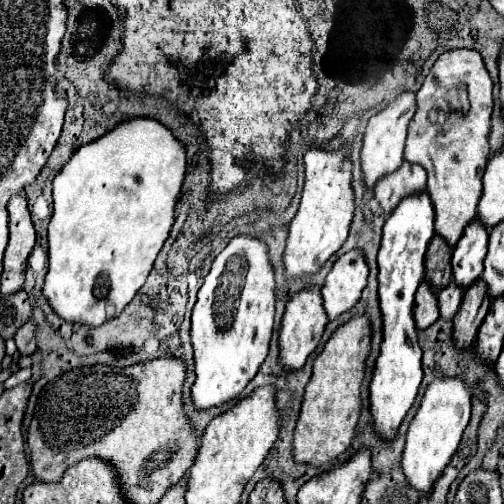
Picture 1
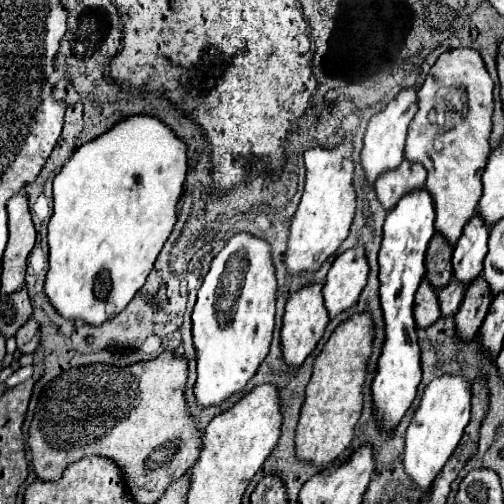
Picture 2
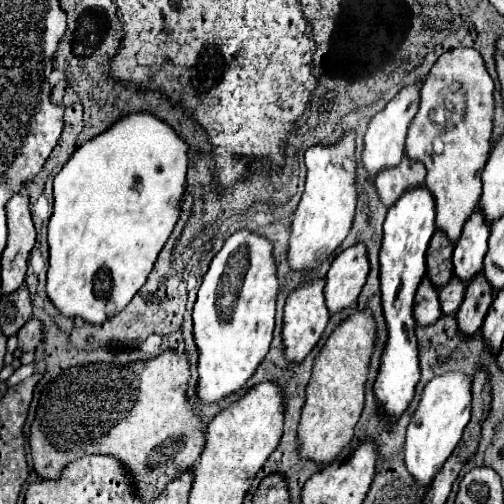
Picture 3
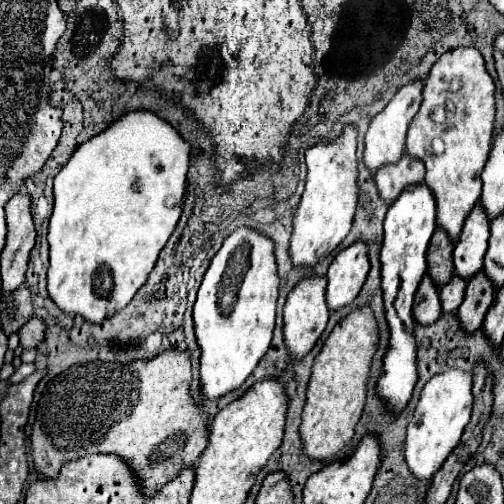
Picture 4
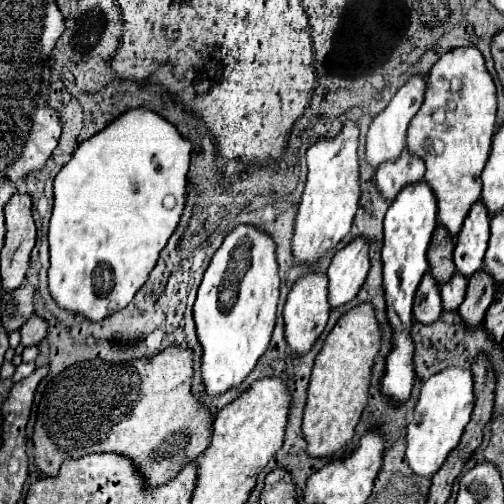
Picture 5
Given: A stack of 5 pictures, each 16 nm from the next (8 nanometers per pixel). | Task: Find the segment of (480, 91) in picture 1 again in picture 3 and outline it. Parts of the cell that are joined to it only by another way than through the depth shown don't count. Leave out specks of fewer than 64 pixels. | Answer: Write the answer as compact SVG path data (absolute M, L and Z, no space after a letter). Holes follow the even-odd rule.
M454 48L444 52L438 62L432 66L424 88L420 92L422 102L418 114L412 118L408 126L406 138L406 156L412 160L420 160L426 166L426 186L436 200L436 226L446 232L450 242L460 238L462 226L476 208L482 194L480 174L488 162L490 140L492 140L492 122L494 122L494 82L486 72L484 60L474 48ZM434 146L440 146L436 152Z

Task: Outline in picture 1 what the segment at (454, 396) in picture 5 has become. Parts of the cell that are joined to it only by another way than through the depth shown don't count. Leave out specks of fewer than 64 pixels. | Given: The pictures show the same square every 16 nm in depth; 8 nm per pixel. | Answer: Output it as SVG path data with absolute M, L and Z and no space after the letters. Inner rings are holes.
M444 376L436 378L428 384L420 408L412 418L406 432L406 448L402 454L404 474L414 490L432 490L436 478L444 472L452 454L456 452L464 428L470 422L470 386L460 376Z

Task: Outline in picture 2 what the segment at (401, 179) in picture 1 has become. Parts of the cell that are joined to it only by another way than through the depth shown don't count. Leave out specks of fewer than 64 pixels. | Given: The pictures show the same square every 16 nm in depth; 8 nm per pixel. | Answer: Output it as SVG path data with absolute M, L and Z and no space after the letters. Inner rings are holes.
M404 158L398 168L382 172L374 182L378 200L384 204L386 210L390 210L406 192L425 188L426 176L427 171L422 164Z

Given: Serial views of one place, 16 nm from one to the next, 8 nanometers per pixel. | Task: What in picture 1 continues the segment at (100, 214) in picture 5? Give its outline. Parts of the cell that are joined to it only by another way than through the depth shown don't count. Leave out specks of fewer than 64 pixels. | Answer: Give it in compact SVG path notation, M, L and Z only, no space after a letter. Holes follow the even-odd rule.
M136 118L136 120L126 120L124 124L120 124L118 128L112 128L112 132L106 132L104 136L80 146L72 158L64 164L64 168L56 174L54 178L54 214L50 218L48 224L48 246L50 246L50 268L44 280L44 296L48 298L50 306L56 310L58 316L62 316L64 320L76 324L82 322L86 326L100 326L108 320L108 308L114 306L116 310L124 310L124 306L136 296L136 292L142 288L142 284L146 282L152 264L158 256L158 252L162 250L166 238L170 236L172 224L176 220L176 202L182 190L182 182L184 182L184 174L186 174L186 148L184 144L170 132L170 128L164 128L164 124L160 124L158 120L152 118Z

